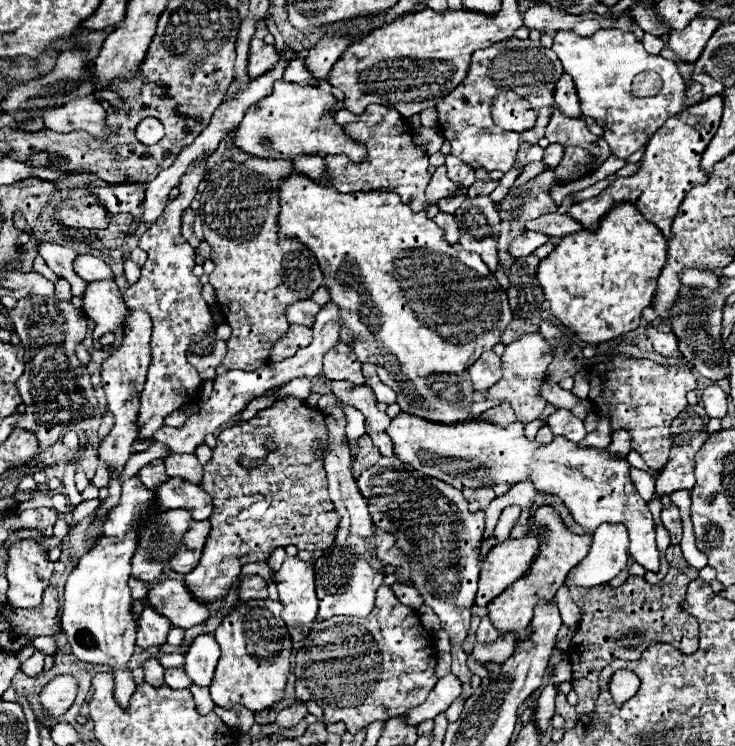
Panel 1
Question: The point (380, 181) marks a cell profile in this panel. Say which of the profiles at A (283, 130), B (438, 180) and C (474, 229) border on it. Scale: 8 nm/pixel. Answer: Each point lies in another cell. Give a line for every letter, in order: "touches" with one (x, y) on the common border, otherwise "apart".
A: touches (347, 155)
B: touches (425, 190)
C: apart

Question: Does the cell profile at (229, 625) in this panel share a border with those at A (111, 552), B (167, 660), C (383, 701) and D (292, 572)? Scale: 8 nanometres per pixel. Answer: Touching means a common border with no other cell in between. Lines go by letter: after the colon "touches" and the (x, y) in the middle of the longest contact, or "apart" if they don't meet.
A: apart
B: apart
C: touches (292, 660)
D: touches (285, 623)

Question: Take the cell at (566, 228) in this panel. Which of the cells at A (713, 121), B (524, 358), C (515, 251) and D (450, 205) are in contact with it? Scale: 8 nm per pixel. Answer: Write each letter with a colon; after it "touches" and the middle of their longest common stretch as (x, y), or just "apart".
A: touches (575, 220)
B: apart
C: touches (539, 233)
D: apart

